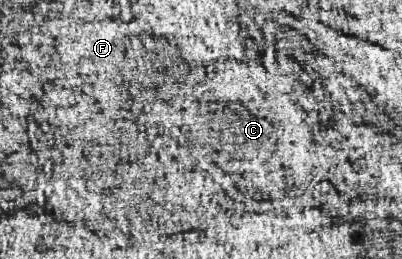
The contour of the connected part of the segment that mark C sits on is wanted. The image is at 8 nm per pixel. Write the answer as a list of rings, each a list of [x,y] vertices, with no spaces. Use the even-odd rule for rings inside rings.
[[[237,60],[211,64],[207,68],[207,80],[193,96],[187,98],[185,110],[179,116],[181,130],[187,134],[191,134],[193,130],[203,140],[203,156],[209,158],[223,172],[227,172],[237,188],[253,200],[281,200],[289,194],[291,188],[299,188],[313,180],[319,162],[313,124],[309,116],[281,90],[281,82],[273,74],[265,72],[261,66]]]

